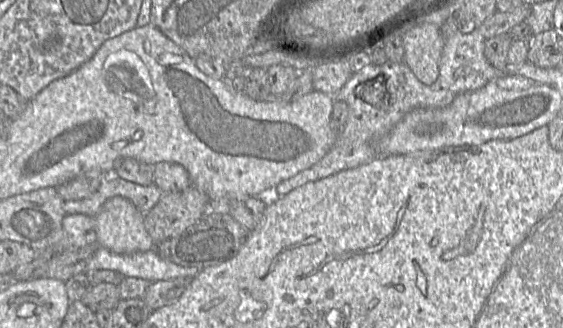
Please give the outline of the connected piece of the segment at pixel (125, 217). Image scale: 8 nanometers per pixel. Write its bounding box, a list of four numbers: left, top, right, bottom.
[94,196,155,254]

